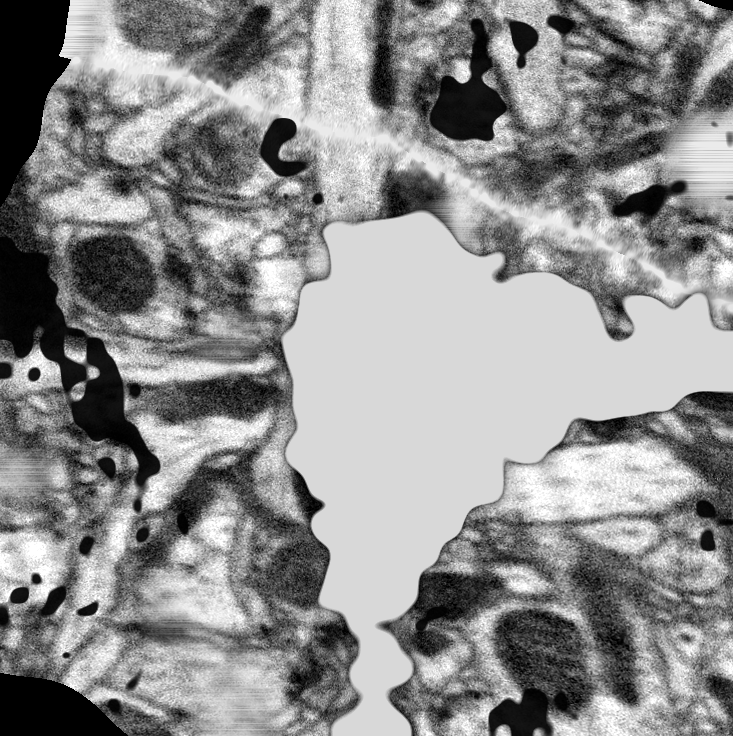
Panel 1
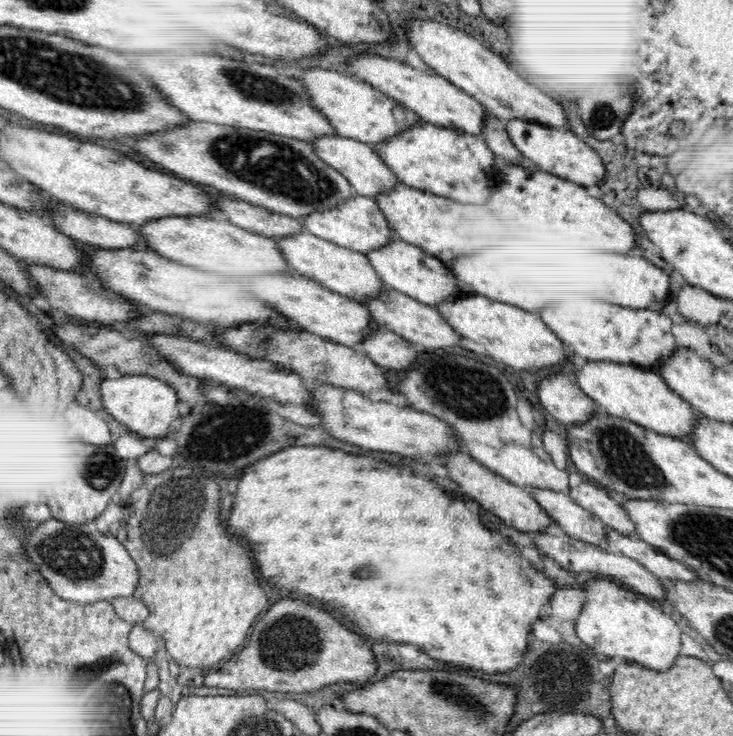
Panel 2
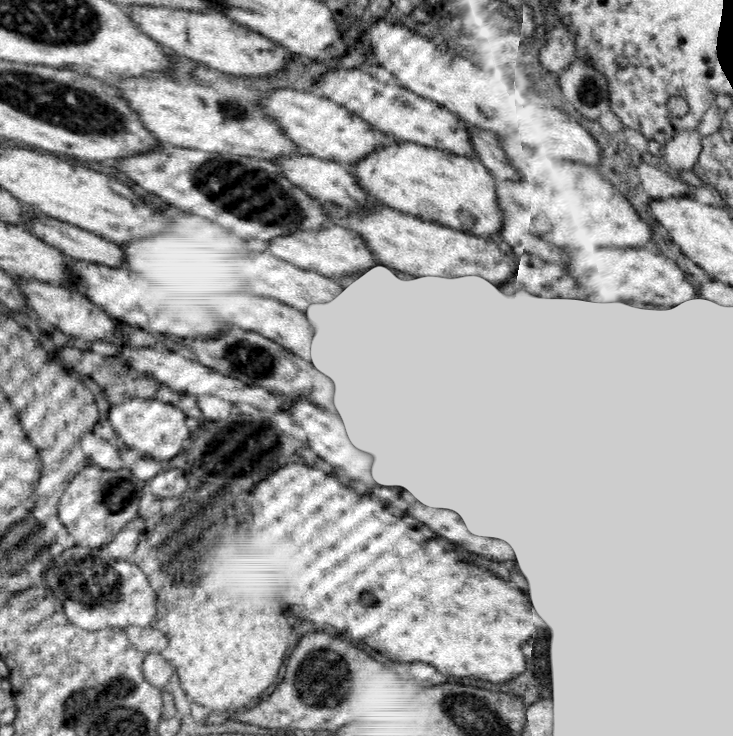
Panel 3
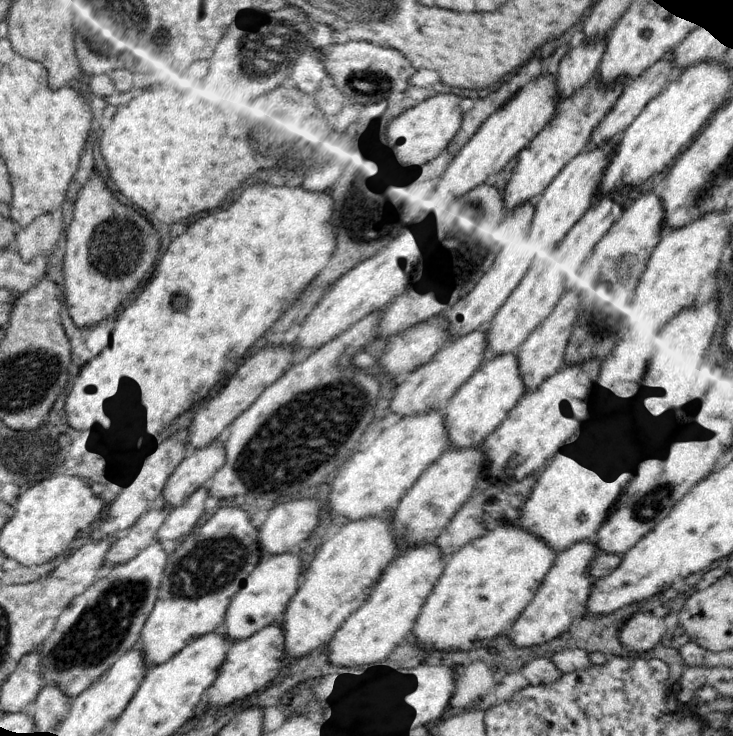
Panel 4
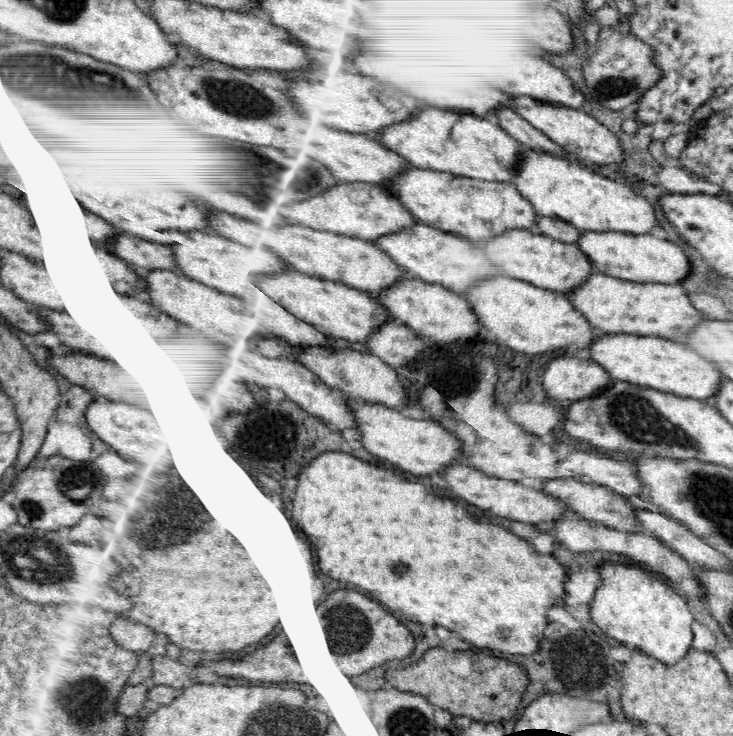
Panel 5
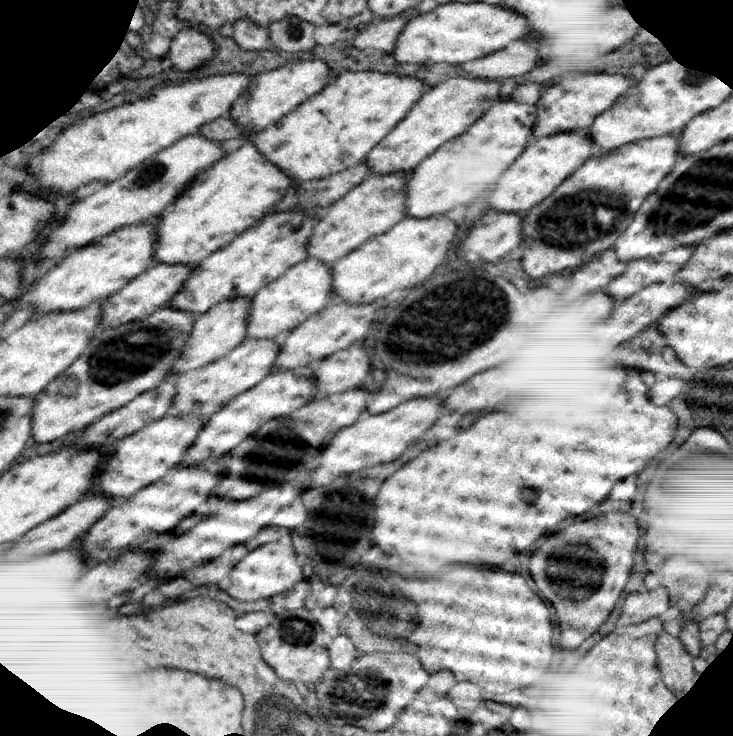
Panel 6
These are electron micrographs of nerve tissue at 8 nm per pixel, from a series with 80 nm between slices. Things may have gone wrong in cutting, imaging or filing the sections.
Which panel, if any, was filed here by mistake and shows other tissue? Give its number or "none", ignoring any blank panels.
1

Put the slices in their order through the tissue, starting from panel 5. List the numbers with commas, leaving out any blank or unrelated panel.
5, 2, 3, 6, 4

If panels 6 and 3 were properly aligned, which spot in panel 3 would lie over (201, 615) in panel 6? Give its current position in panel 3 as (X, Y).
(72, 405)

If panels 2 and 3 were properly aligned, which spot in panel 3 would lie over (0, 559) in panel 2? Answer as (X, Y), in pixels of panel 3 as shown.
(5, 584)

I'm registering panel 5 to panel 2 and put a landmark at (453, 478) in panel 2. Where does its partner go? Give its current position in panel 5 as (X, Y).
(438, 482)

